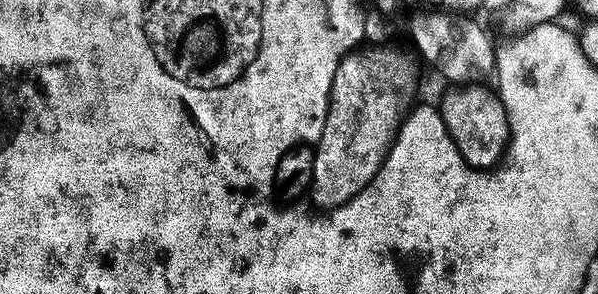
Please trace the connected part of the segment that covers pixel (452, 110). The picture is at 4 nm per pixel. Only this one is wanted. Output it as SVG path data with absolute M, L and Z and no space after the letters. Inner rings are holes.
M456 85L448 89L438 103L438 110L452 143L457 151L462 153L465 162L471 167L491 169L500 162L508 146L508 114L504 108L503 98L497 92L495 95L488 87L476 86L480 85Z

